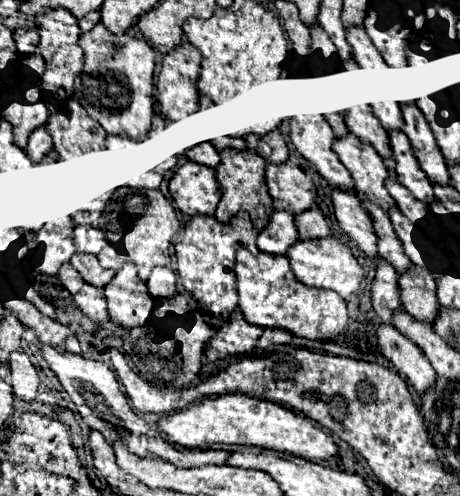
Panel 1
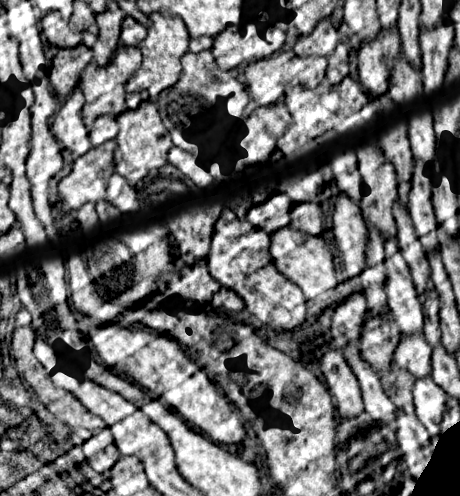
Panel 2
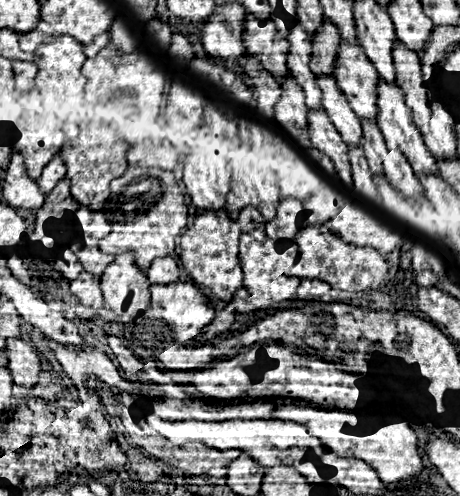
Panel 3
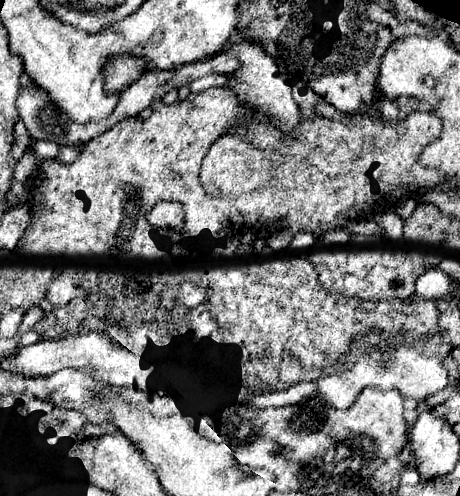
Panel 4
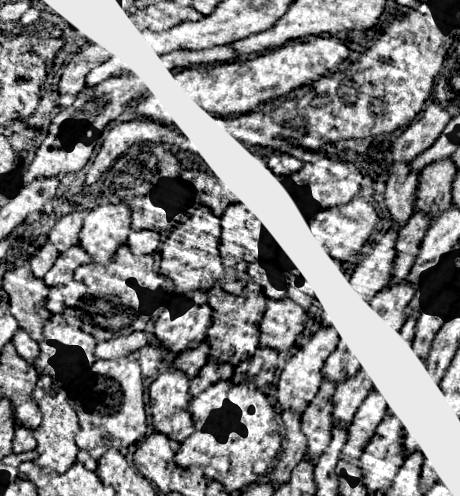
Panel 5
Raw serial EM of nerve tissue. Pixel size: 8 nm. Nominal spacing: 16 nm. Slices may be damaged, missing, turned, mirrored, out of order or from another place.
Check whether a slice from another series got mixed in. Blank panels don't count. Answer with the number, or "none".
4

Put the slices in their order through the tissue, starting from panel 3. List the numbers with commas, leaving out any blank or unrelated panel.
3, 5, 2, 1

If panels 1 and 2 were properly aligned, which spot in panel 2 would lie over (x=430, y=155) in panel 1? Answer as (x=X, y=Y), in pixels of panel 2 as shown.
(x=446, y=196)

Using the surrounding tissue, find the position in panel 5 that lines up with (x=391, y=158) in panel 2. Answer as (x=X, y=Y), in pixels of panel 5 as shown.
(x=351, y=381)

